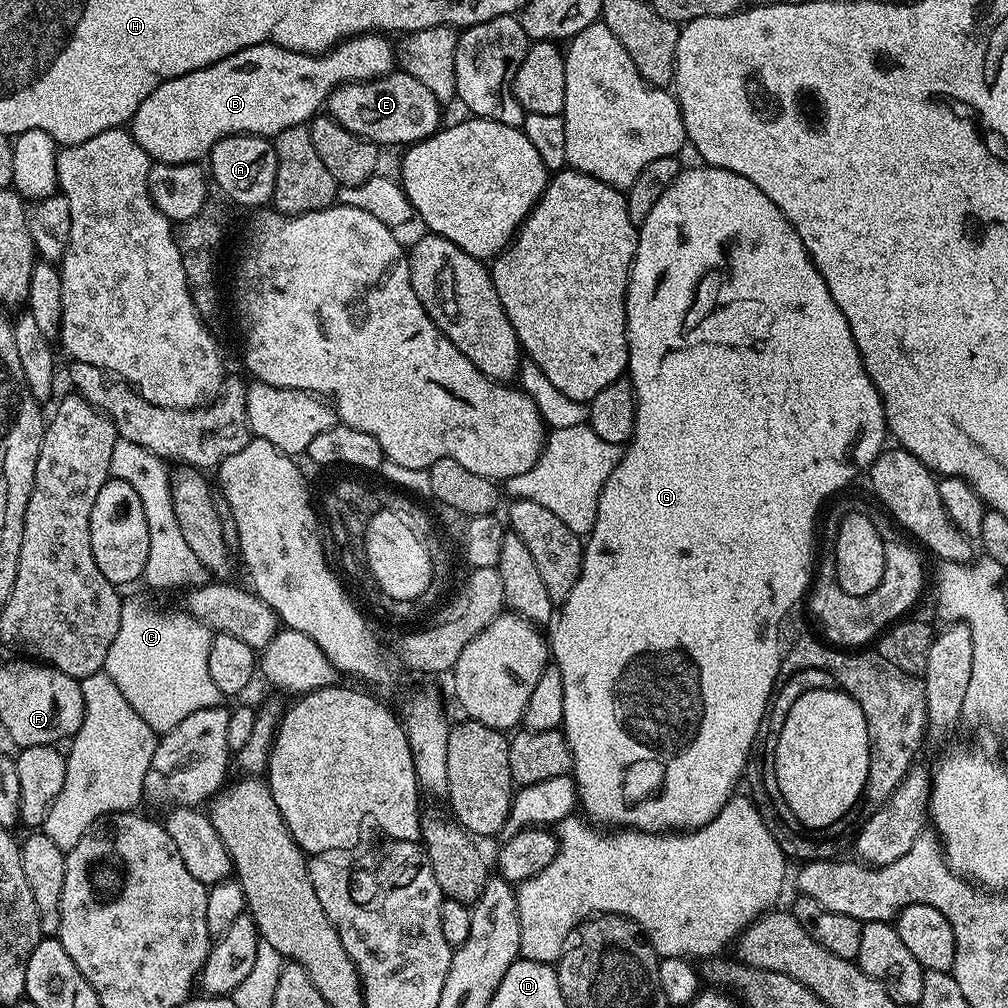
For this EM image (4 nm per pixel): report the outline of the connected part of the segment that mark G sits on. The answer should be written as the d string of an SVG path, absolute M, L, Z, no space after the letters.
M685 167L681 170L678 178L674 178L670 190L666 190L666 194L662 194L662 198L658 198L658 203L654 205L654 210L650 210L646 222L638 225L636 256L632 260L632 273L628 275L628 293L626 294L626 330L628 331L626 376L627 379L631 380L632 392L636 396L634 430L631 440L623 449L618 466L614 466L610 478L606 478L606 486L602 486L602 494L598 498L596 521L584 544L584 561L582 562L580 577L574 586L574 590L570 590L570 594L559 605L558 615L554 620L556 629L553 630L552 636L550 632L550 656L554 661L554 666L562 674L562 710L564 711L562 731L572 751L571 775L575 779L579 807L581 809L584 807L589 812L587 815L593 821L601 820L601 822L596 821L601 825L619 826L624 830L657 834L680 834L685 830L706 826L706 822L713 820L722 810L724 803L733 795L734 789L732 787L735 786L736 779L738 782L743 777L744 763L750 752L751 743L757 738L760 723L768 712L768 705L782 676L780 671L782 659L780 623L783 622L784 615L800 599L801 601L805 599L810 588L810 581L814 576L812 531L815 533L818 528L816 515L819 512L819 516L821 515L826 502L831 501L836 496L834 495L835 492L842 491L855 478L856 468L867 469L878 459L880 453L886 447L884 436L886 440L886 433L888 432L888 424L884 420L884 403L874 386L874 382L870 382L870 378L866 374L860 351L850 334L846 314L842 314L842 310L838 310L838 302L834 302L834 298L830 298L830 290L826 286L822 274L818 274L818 270L813 266L812 258L808 255L802 238L798 238L792 223L782 214L782 210L778 210L778 206L774 206L774 202L770 202L770 198L766 198L766 194L762 194L762 190L758 190L758 186L754 186L754 182L750 182L750 178L742 178L725 168L699 167Z

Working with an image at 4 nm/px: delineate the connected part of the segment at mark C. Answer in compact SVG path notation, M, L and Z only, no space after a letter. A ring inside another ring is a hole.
M125 599L120 605L122 618L114 642L110 642L110 654L106 654L103 671L114 678L118 690L122 690L130 706L134 706L146 724L157 734L174 730L182 718L194 714L194 710L215 708L221 703L222 694L210 678L210 642L213 633L207 624L195 620L187 610L180 612L152 612L148 604L140 600Z

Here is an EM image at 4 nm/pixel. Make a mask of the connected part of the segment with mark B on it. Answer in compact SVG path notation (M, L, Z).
M366 32L363 36L351 36L349 40L344 40L339 46L323 54L291 52L285 48L278 47L277 44L270 43L250 46L246 50L238 50L238 54L234 54L230 58L222 58L202 70L194 70L190 74L182 74L178 78L170 78L166 82L162 82L162 86L158 86L158 90L154 90L154 94L150 94L150 98L146 98L146 102L142 102L142 106L138 106L138 110L132 116L130 121L131 134L138 142L138 146L142 146L142 150L146 150L149 160L157 164L195 164L203 161L224 136L242 136L247 134L249 136L275 138L279 132L286 130L290 126L308 124L312 117L317 115L327 105L328 95L334 89L340 87L341 84L357 84L363 80L376 80L379 76L386 76L393 71L394 65L398 60L398 52L394 44L391 44L388 40L391 39L387 35Z

